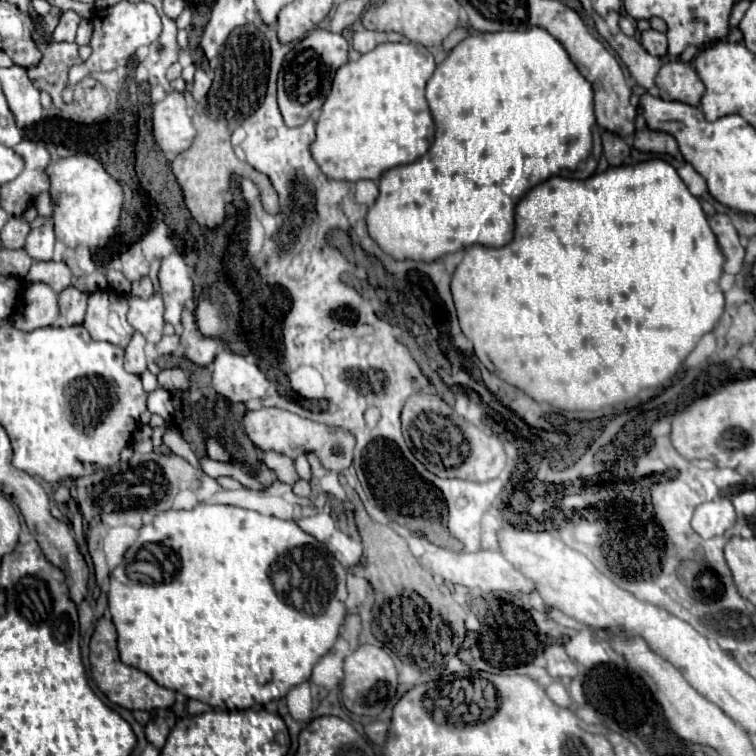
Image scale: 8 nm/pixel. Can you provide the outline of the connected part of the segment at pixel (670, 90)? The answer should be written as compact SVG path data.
M682 60L664 62L656 76L656 86L660 88L662 100L678 100L690 106L698 106L706 90L692 64Z

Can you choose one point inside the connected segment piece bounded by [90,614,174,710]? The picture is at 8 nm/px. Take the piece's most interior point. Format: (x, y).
(126, 686)

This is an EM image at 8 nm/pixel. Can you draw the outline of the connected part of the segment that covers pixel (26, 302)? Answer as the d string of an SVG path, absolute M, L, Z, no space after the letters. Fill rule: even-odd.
M28 284L22 296L22 306L12 316L12 324L24 332L32 332L54 324L58 316L58 294L48 288L48 284Z

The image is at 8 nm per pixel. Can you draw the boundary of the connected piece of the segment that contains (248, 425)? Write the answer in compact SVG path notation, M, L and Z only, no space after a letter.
M260 408L260 410L250 410L244 416L244 428L248 438L260 448L260 450L274 450L278 454L290 456L292 460L298 458L300 454L308 454L314 452L320 460L320 464L326 470L332 472L344 472L346 468L350 468L352 458L354 458L354 436L350 432L346 432L344 428L330 428L326 424L320 422L312 422L308 418L302 418L294 412L288 410L280 410L280 408Z

